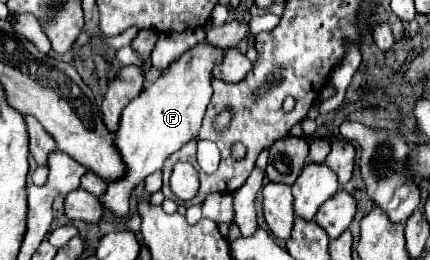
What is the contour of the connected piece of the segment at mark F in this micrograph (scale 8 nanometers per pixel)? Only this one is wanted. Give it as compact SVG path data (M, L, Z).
M197 43L195 47L185 51L175 63L171 63L153 85L149 85L137 99L133 99L123 109L121 127L119 131L115 131L115 143L121 151L121 157L125 159L125 165L129 167L129 173L125 173L125 179L109 183L107 193L99 199L113 217L125 217L129 211L129 197L133 187L153 171L159 171L173 151L197 137L205 109L213 95L211 73L213 67L223 61L223 55L225 49L221 47L215 47L211 43Z

